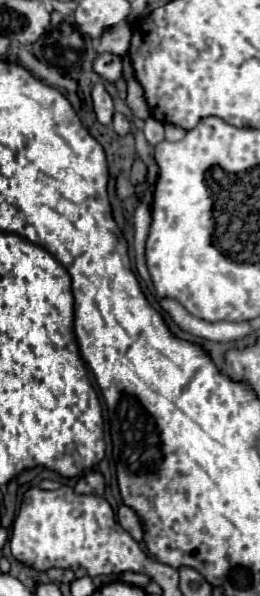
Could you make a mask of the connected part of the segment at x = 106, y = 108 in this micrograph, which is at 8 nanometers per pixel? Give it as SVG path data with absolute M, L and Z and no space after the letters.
M97 83L93 87L91 97L93 97L93 109L95 109L99 123L109 125L111 119L113 119L113 101L111 101L111 95L105 91L103 83Z

